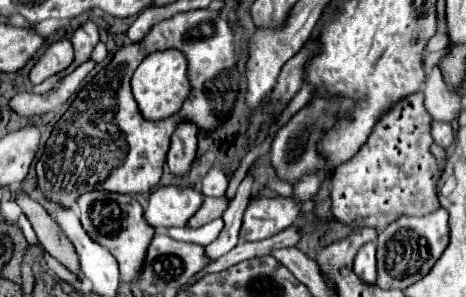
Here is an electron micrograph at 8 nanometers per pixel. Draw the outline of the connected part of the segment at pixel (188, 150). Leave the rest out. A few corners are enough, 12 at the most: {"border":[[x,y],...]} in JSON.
{"border":[[182,124],[168,150],[168,168],[186,176],[196,158],[194,124]]}

